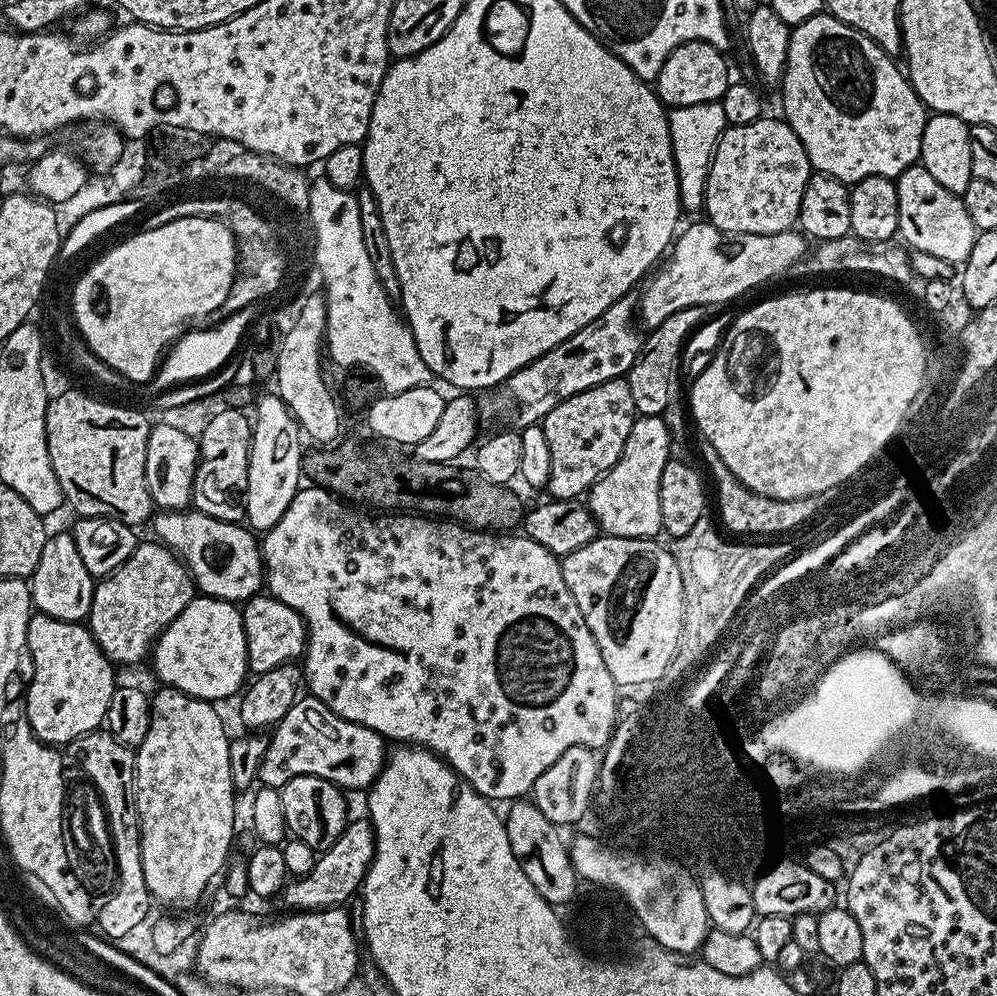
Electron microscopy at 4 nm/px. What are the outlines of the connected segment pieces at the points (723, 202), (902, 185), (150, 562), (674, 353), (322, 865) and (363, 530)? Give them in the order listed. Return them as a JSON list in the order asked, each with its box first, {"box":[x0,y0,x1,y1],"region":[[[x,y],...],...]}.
[{"box":[703,118,810,234],"region":[[[761,118],[746,126],[725,128],[706,178],[703,215],[723,232],[778,234],[797,223],[802,190],[810,175],[808,155],[783,119]]]},{"box":[895,166,978,266],"region":[[[913,166],[898,177],[895,177],[898,190],[898,222],[900,223],[899,235],[904,236],[903,243],[909,249],[926,254],[934,254],[938,258],[946,258],[954,266],[963,265],[971,254],[978,235],[974,222],[970,222],[970,214],[966,214],[966,206],[961,197],[954,195],[946,186],[941,186],[934,177],[922,166]]]},{"box":[86,543,194,665],"region":[[[137,543],[134,554],[109,576],[103,577],[94,590],[94,602],[86,627],[113,665],[147,661],[158,637],[186,610],[194,598],[192,576],[176,553],[165,544]]]},{"box":[626,308,705,416],"region":[[[687,308],[678,310],[678,314],[670,314],[666,322],[651,329],[643,337],[638,358],[634,358],[634,366],[630,366],[626,377],[630,386],[630,394],[634,398],[634,406],[640,416],[662,416],[666,406],[675,398],[671,396],[673,386],[681,387],[680,351],[688,340],[688,335],[704,320],[705,309]]]},{"box":[282,818,376,910],"region":[[[367,818],[349,819],[344,832],[326,851],[315,857],[313,869],[305,876],[295,877],[283,889],[282,897],[292,910],[315,910],[347,905],[352,895],[361,891],[366,874],[376,853],[376,829]]]},{"box":[262,486,618,802],"region":[[[304,486],[301,487],[296,497],[290,502],[286,514],[282,514],[279,522],[263,533],[262,555],[266,569],[267,591],[276,600],[282,601],[286,606],[295,608],[301,618],[304,619],[308,630],[306,655],[302,660],[302,676],[306,681],[307,691],[311,695],[317,696],[327,708],[334,710],[334,714],[338,714],[343,720],[349,720],[355,724],[366,726],[389,741],[400,740],[396,742],[403,742],[408,746],[427,748],[435,756],[445,760],[460,775],[460,779],[464,783],[472,785],[473,792],[477,792],[477,794],[489,802],[497,802],[496,800],[515,802],[527,797],[531,793],[534,782],[538,782],[538,778],[542,773],[548,767],[554,766],[554,762],[558,762],[558,758],[562,758],[562,754],[566,754],[566,750],[570,750],[570,746],[586,746],[587,748],[600,750],[608,744],[613,733],[617,731],[618,693],[616,694],[616,692],[618,692],[618,686],[614,682],[610,670],[606,670],[606,662],[602,662],[602,654],[598,650],[598,642],[594,638],[594,634],[590,634],[590,626],[586,626],[586,618],[582,618],[582,610],[578,610],[578,602],[574,602],[574,594],[570,594],[570,590],[566,586],[566,578],[562,578],[560,560],[550,550],[546,550],[546,546],[538,546],[538,542],[534,542],[528,536],[523,534],[497,534],[487,530],[466,528],[463,524],[449,522],[444,518],[429,518],[424,514],[373,514],[371,511],[361,510],[359,507],[345,502],[341,497],[332,495],[324,488]]]}]

